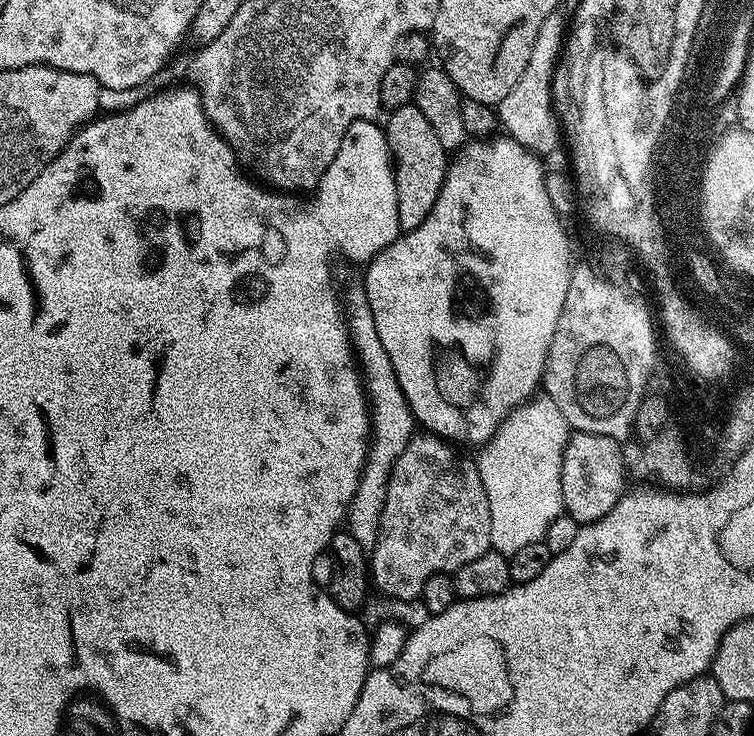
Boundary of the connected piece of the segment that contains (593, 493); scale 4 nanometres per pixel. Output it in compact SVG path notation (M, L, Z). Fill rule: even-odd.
M573 431L562 454L562 498L564 512L581 526L592 524L610 514L626 491L624 485L624 452L621 441L602 434Z

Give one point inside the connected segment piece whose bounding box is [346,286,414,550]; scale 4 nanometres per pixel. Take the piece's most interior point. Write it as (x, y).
(392, 425)

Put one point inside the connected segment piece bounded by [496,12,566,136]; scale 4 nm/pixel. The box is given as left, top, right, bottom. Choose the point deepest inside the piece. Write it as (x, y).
(529, 105)

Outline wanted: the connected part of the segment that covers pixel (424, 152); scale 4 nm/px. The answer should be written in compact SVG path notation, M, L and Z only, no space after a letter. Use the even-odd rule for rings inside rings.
M415 103L391 109L387 113L386 135L388 151L394 161L396 193L398 194L398 222L401 233L414 230L426 222L426 214L434 210L434 202L442 190L442 182L448 173L449 153L444 151L442 142L426 122L426 114L416 108Z

